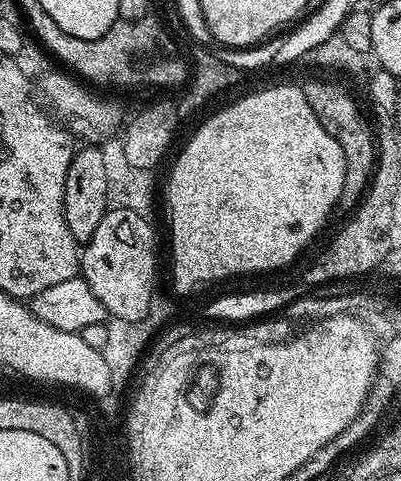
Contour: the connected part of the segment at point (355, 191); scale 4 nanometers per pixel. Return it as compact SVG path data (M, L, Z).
M307 82L301 86L305 100L309 100L309 108L321 120L321 128L341 144L341 152L345 152L345 188L339 197L338 209L346 212L354 211L359 201L371 185L371 176L375 173L377 161L377 134L363 115L361 107L355 103L355 98L343 86L335 82Z

